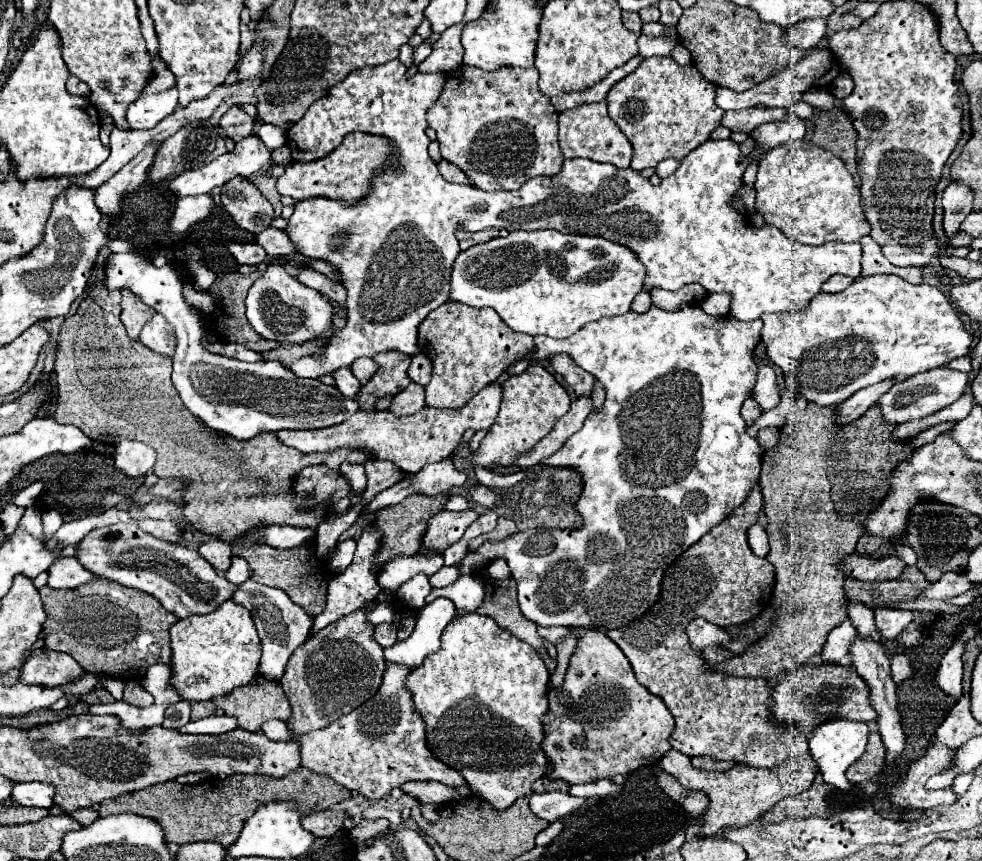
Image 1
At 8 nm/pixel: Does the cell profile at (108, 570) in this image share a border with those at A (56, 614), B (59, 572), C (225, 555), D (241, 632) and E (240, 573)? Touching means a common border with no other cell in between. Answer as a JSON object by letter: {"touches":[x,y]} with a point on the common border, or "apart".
{"A":{"touches":[141,591]},"B":{"touches":[83,566]},"C":{"touches":[209,563]},"D":{"touches":[203,613]},"E":{"touches":[229,581]}}

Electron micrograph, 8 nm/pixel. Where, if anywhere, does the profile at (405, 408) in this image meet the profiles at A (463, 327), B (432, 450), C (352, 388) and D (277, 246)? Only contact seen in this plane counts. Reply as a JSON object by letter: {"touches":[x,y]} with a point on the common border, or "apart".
{"A":{"touches":[424,396]},"B":{"touches":[404,415]},"C":"apart","D":"apart"}

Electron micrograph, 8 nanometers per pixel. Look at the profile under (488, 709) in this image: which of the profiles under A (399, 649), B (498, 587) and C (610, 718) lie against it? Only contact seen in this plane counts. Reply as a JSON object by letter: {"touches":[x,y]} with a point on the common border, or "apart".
{"A":{"touches":[440,644]},"B":{"touches":[517,637]},"C":{"touches":[543,732]}}

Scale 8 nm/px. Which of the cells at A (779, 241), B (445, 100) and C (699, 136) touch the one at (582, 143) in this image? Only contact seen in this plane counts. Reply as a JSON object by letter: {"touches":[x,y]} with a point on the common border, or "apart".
{"A":{"touches":[598,161]},"B":{"touches":[558,137]},"C":{"touches":[621,131]}}

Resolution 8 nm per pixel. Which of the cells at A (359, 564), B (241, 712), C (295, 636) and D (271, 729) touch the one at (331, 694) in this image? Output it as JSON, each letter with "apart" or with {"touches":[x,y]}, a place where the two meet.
{"A":{"touches":[337,619]},"B":{"touches":[287,699]},"C":{"touches":[291,656]},"D":{"touches":[288,729]}}

